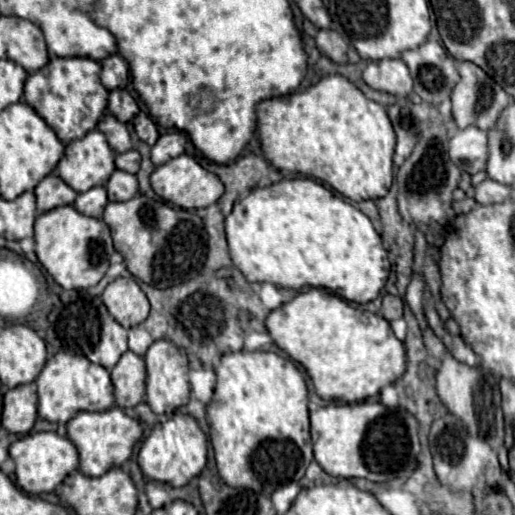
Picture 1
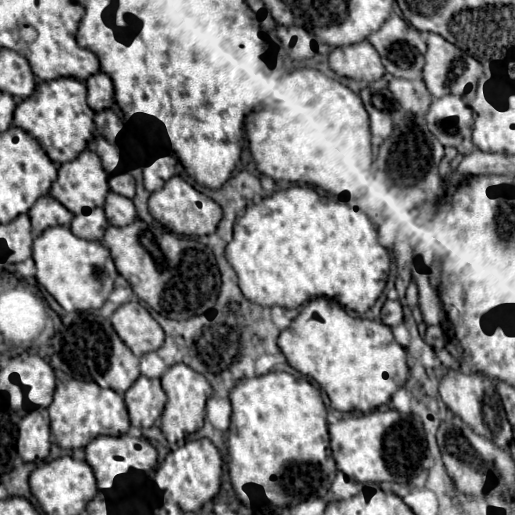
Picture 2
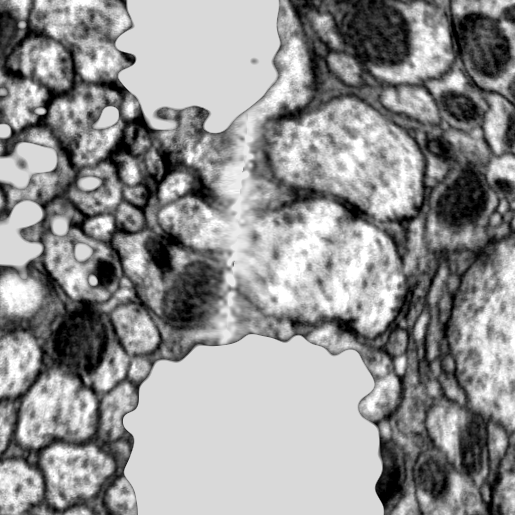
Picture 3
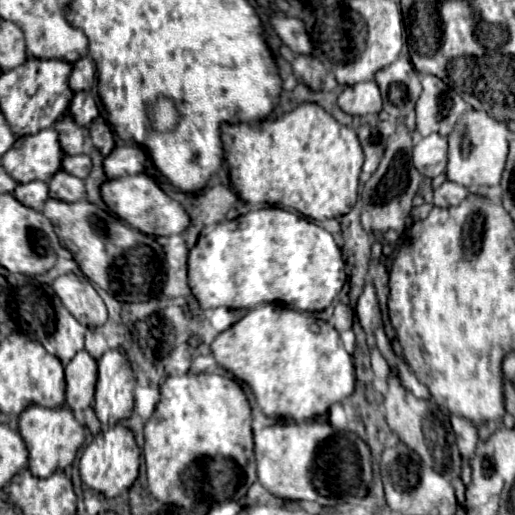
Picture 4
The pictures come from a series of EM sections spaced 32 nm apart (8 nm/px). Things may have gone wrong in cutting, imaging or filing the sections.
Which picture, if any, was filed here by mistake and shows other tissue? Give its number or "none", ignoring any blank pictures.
none

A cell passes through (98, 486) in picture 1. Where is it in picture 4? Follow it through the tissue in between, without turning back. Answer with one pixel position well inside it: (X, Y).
(51, 505)

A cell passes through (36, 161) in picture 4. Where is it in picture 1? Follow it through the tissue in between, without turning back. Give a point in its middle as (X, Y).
(87, 165)

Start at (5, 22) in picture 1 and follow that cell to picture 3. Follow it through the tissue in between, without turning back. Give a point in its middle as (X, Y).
(38, 58)

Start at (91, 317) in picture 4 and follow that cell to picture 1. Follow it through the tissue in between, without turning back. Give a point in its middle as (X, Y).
(124, 299)

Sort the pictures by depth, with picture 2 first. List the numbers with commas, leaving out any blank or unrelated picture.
2, 3, 1, 4

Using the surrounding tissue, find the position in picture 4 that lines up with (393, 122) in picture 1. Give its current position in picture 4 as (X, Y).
(362, 143)

